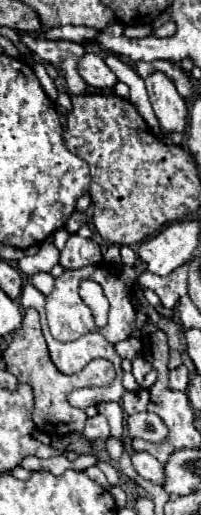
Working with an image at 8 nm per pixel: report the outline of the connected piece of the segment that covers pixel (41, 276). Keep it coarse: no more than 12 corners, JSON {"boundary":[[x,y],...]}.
{"boundary":[[49,272],[31,276],[31,284],[47,296],[53,290]]}

